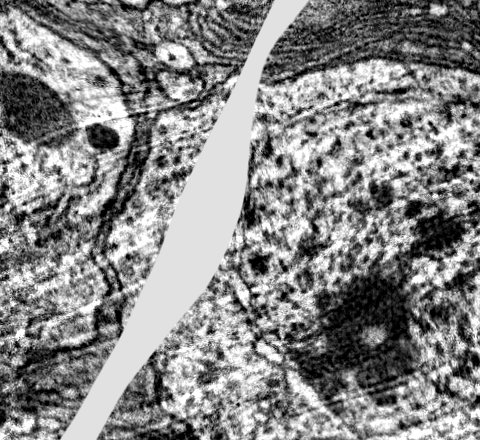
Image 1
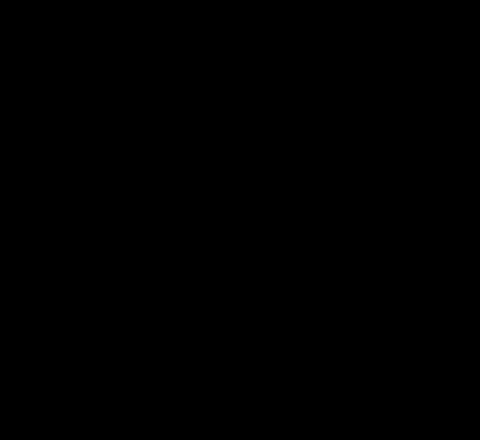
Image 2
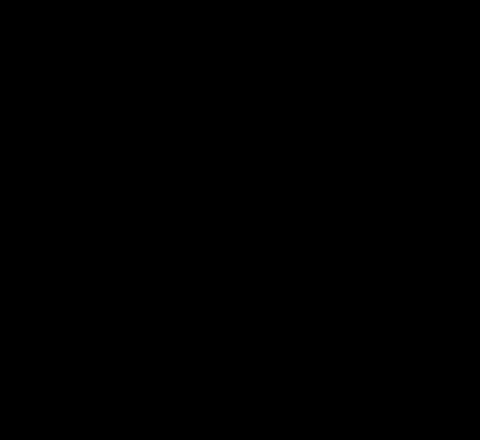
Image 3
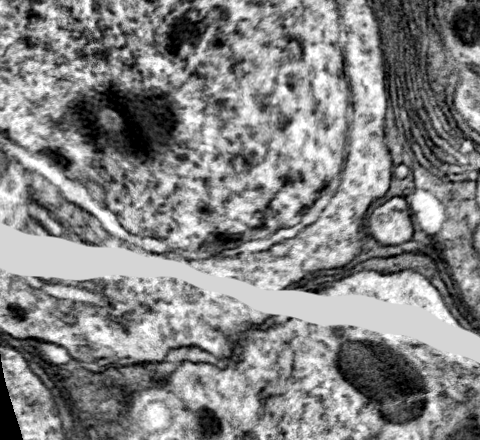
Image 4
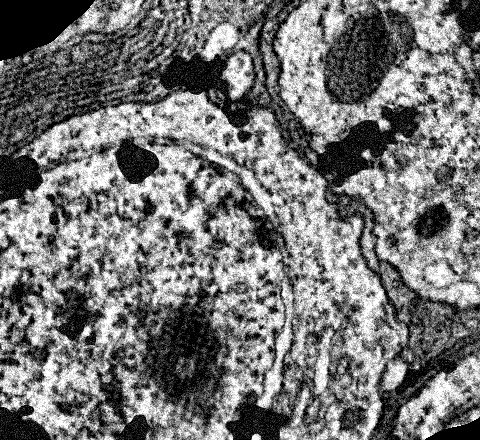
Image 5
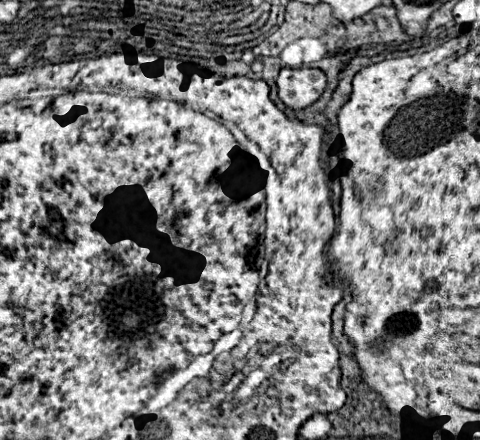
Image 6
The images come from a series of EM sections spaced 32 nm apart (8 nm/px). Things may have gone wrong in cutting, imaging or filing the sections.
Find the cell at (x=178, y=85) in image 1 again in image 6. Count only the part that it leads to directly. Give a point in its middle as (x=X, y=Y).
(x=299, y=88)

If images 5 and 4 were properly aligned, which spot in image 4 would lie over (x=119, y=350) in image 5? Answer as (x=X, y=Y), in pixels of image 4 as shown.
(x=139, y=70)

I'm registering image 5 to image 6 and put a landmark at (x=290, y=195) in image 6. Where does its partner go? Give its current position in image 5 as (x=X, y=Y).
(x=269, y=179)

